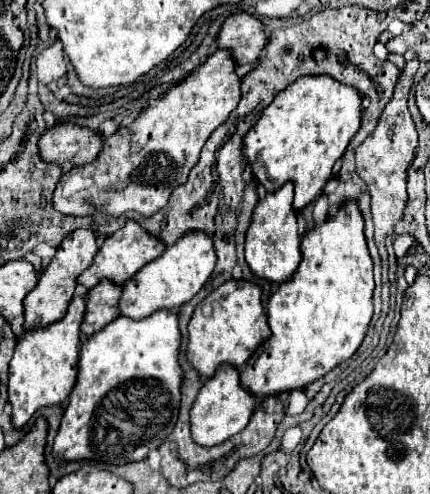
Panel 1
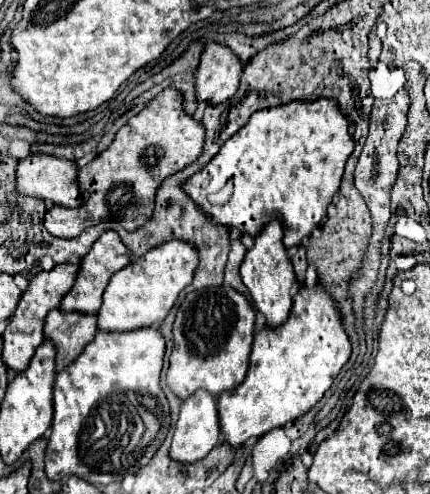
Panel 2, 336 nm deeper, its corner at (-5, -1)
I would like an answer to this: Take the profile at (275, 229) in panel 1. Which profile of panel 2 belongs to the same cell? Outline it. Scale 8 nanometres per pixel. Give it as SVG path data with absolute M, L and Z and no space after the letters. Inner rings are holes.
M277 219L273 223L267 223L259 233L259 237L255 237L253 249L247 251L241 263L241 279L247 285L257 311L261 311L267 317L267 325L269 327L281 325L287 319L293 305L295 271L287 255L287 247L283 245L283 225Z

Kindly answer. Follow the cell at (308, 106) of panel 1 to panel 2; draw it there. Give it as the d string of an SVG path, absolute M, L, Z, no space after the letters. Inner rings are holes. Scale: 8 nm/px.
M315 99L311 103L307 101L293 101L293 103L287 103L287 105L279 105L279 107L269 107L269 109L261 109L257 113L251 115L251 119L247 121L245 127L241 127L223 147L221 151L199 171L195 173L187 183L185 183L185 191L189 193L189 197L193 197L193 201L197 201L201 205L201 209L205 209L205 213L217 221L217 223L223 223L225 227L237 227L241 233L249 233L249 235L257 235L261 231L261 227L265 227L269 221L273 219L281 219L283 223L283 229L285 229L285 247L293 247L293 245L299 245L303 241L303 237L307 237L325 217L327 213L327 205L333 201L333 195L339 191L339 183L341 183L341 175L343 175L343 167L349 159L349 155L353 153L353 137L349 135L349 123L347 123L347 117L339 111L337 107L337 101L335 99Z

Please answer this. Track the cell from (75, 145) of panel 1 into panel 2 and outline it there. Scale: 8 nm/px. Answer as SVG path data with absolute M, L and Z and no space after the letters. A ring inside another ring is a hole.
M33 153L19 161L17 165L17 191L31 197L41 197L45 201L51 201L55 205L63 205L67 208L77 208L86 199L81 195L81 185L77 179L79 167L71 159L61 159L45 153Z

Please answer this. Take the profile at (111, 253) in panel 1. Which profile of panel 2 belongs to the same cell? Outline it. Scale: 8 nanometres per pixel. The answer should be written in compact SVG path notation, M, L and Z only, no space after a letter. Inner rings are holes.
M109 229L105 231L95 243L93 249L85 255L85 259L81 261L81 269L77 273L75 285L71 287L71 291L63 297L61 309L63 311L79 311L79 313L97 313L101 303L103 303L103 291L111 279L113 273L121 271L123 267L127 267L131 263L131 251L125 247L125 243L121 241L121 237L117 235L117 231Z

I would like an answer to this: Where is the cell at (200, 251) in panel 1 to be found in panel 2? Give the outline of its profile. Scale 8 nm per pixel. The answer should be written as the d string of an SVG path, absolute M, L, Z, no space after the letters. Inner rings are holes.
M167 241L135 259L123 271L115 273L105 289L103 305L97 311L99 331L133 331L139 327L157 327L177 301L177 295L193 281L199 265L197 247L185 241Z

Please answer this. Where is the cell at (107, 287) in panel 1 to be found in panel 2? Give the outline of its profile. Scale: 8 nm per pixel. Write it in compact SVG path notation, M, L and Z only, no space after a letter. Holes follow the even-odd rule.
M61 309L49 311L45 319L45 337L57 347L57 369L65 369L87 343L95 339L97 317L89 313L65 313Z

